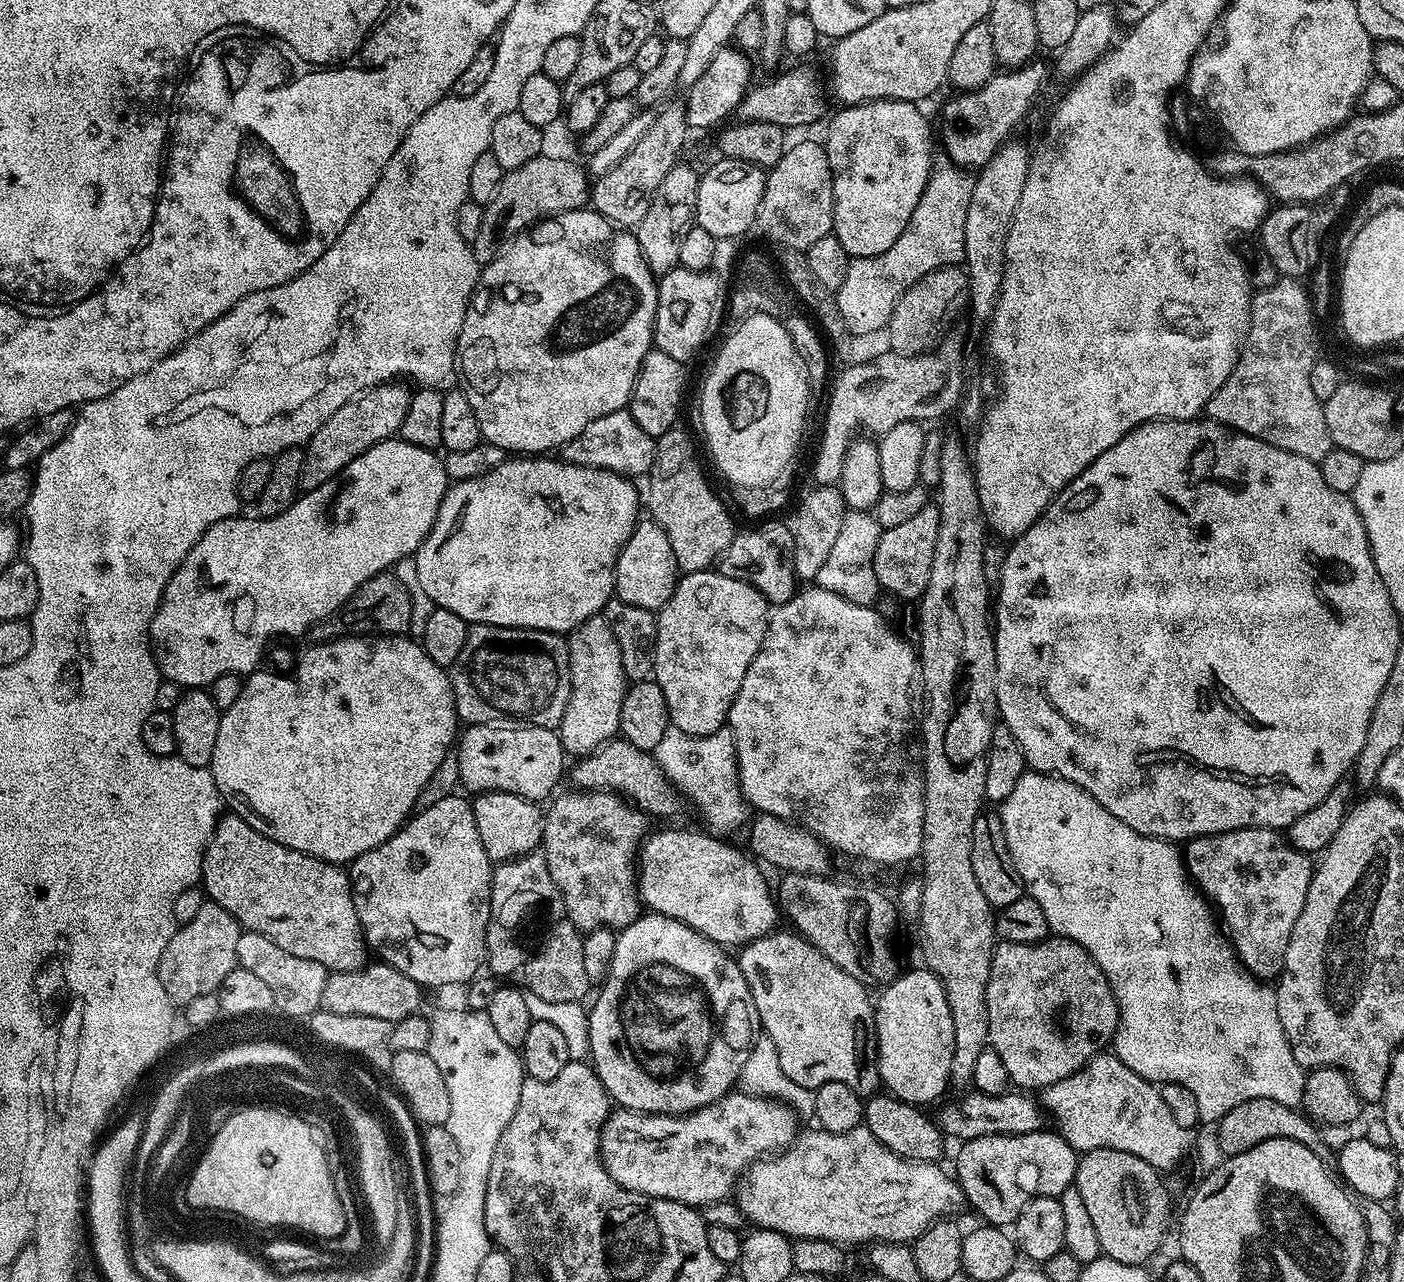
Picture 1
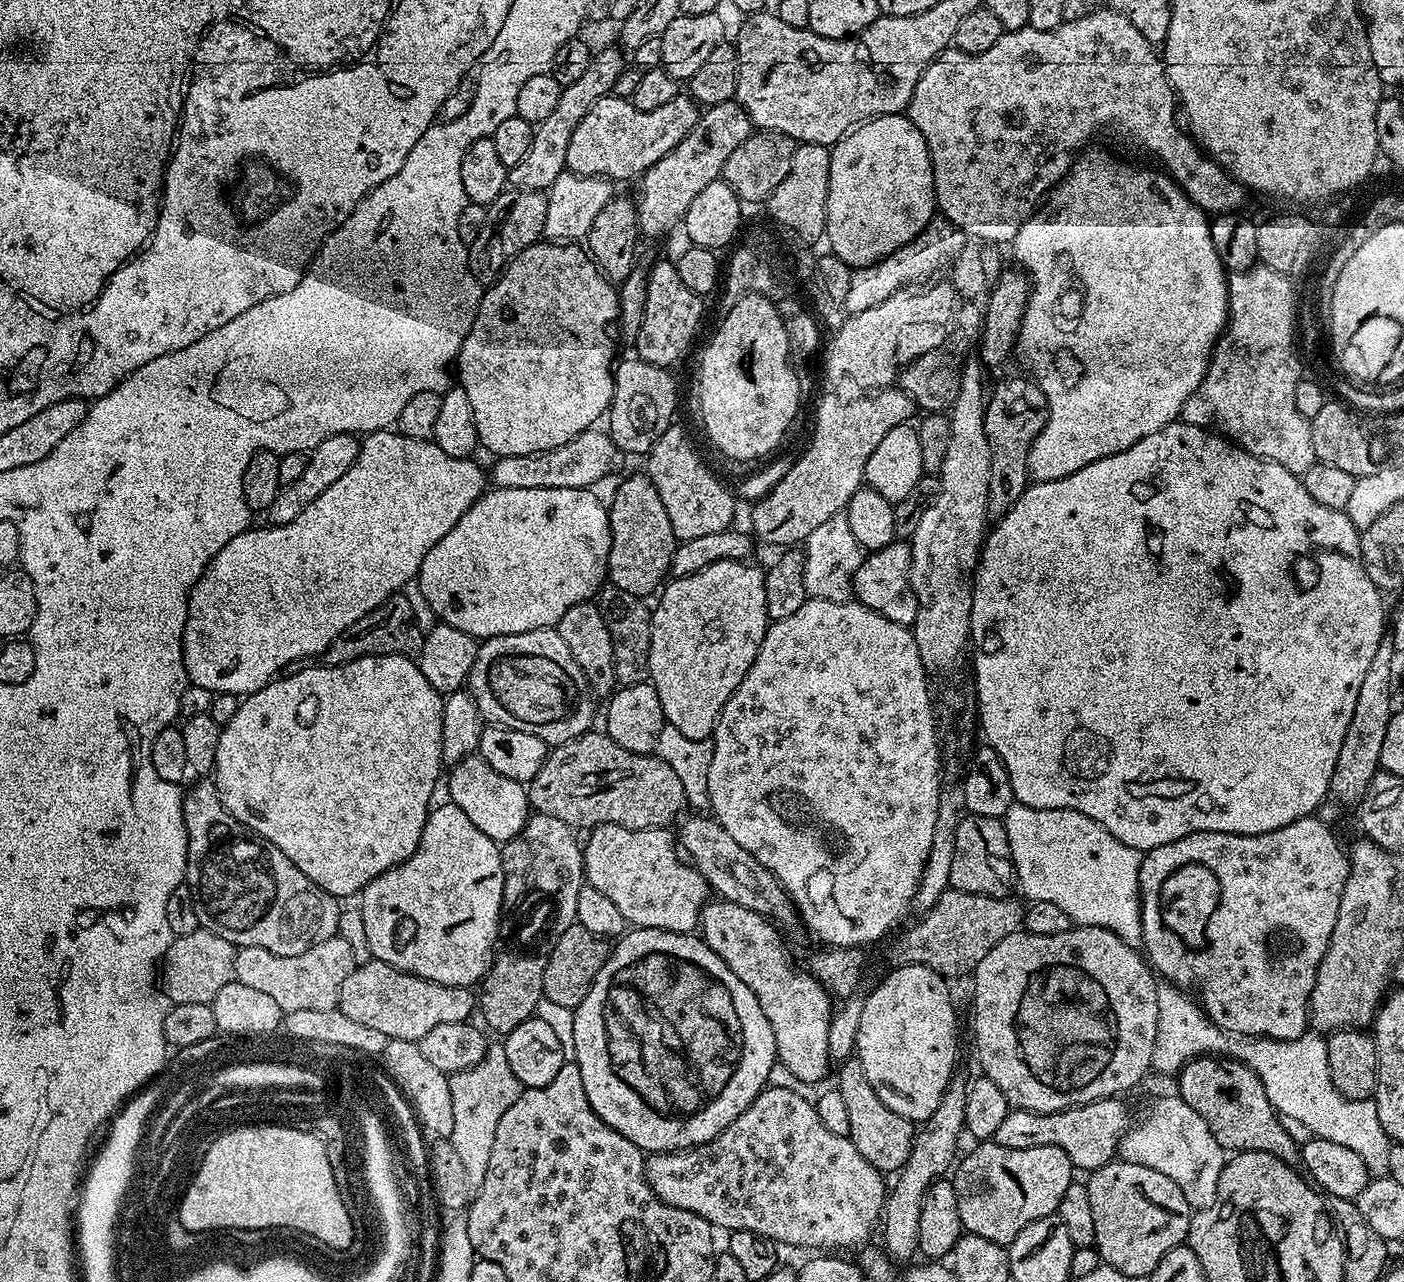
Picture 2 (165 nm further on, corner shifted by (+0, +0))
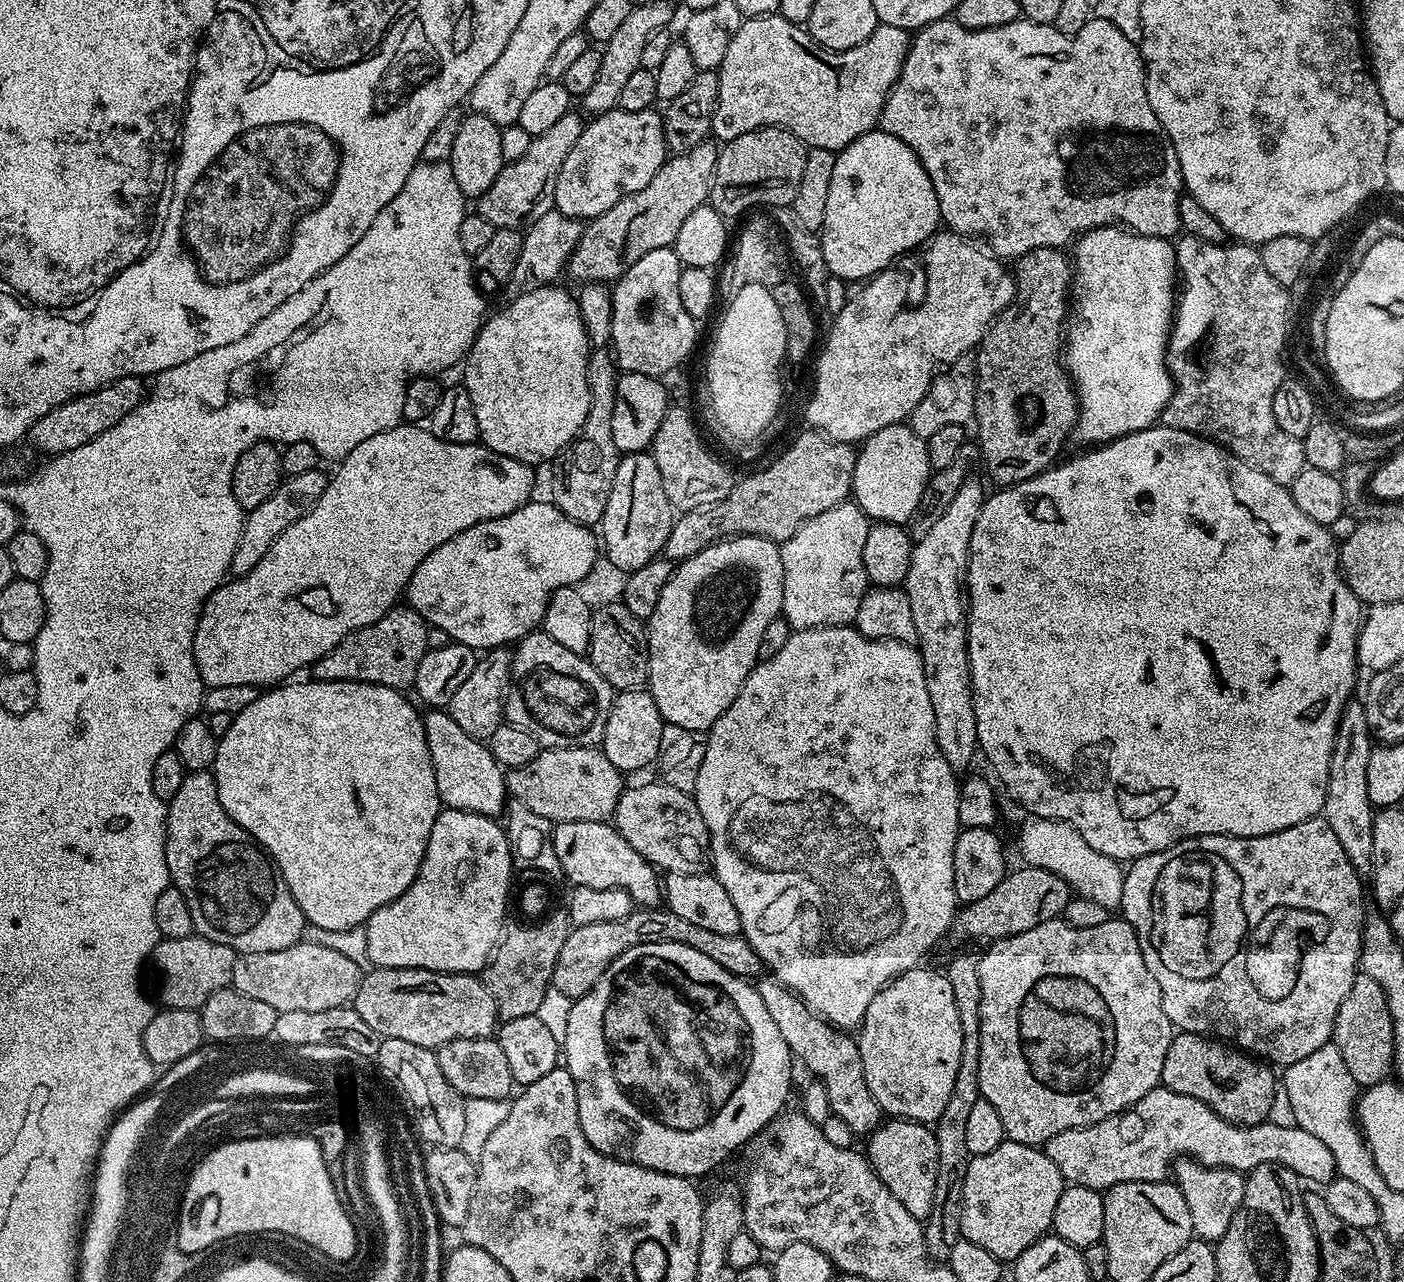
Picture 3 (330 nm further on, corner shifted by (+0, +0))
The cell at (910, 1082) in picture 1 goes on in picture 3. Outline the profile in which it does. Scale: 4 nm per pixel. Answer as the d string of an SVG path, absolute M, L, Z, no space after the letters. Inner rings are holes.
M928 967L912 968L874 994L874 1002L866 1006L864 1021L858 1029L858 1043L866 1086L870 1086L870 1094L874 1094L878 1106L889 1117L931 1125L942 1110L946 1110L946 1102L950 1102L950 1094L954 1091L954 1080L958 1078L962 1022L958 1022L958 1006L954 1006L954 993L947 975Z

